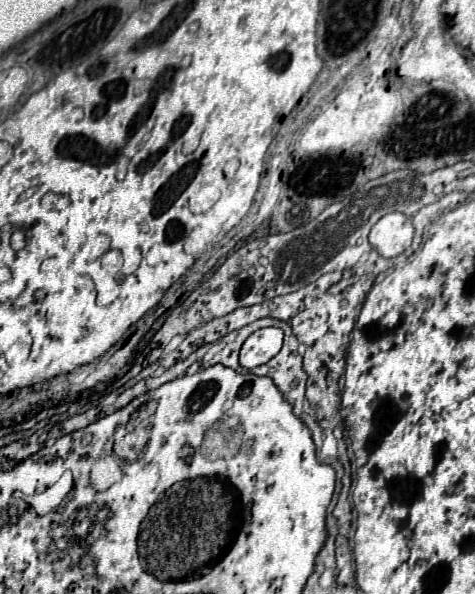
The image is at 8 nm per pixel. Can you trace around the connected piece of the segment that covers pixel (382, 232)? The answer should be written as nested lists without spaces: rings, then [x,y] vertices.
[[[391,212],[371,228],[369,242],[383,258],[393,258],[411,246],[413,232],[411,218],[401,212]]]

